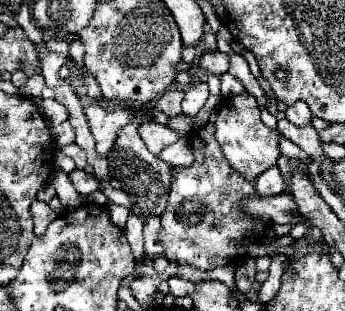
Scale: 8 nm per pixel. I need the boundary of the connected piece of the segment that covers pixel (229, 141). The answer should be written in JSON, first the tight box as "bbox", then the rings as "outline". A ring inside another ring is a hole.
{"bbox":[215,93,281,181],"outline":[[[247,93],[229,95],[221,101],[215,129],[217,129],[215,137],[223,149],[223,155],[227,157],[229,165],[249,181],[255,181],[265,169],[275,165],[281,155],[279,153],[279,133],[261,121],[261,111],[255,103],[255,97],[251,97]]]}

